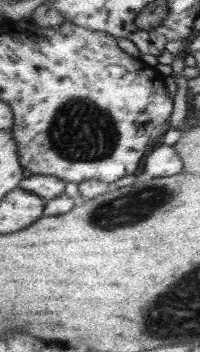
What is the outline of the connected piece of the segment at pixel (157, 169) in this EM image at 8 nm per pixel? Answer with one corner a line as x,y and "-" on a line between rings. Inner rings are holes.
160,143
144,161
144,175
150,178
170,177
182,171
182,160
172,146

